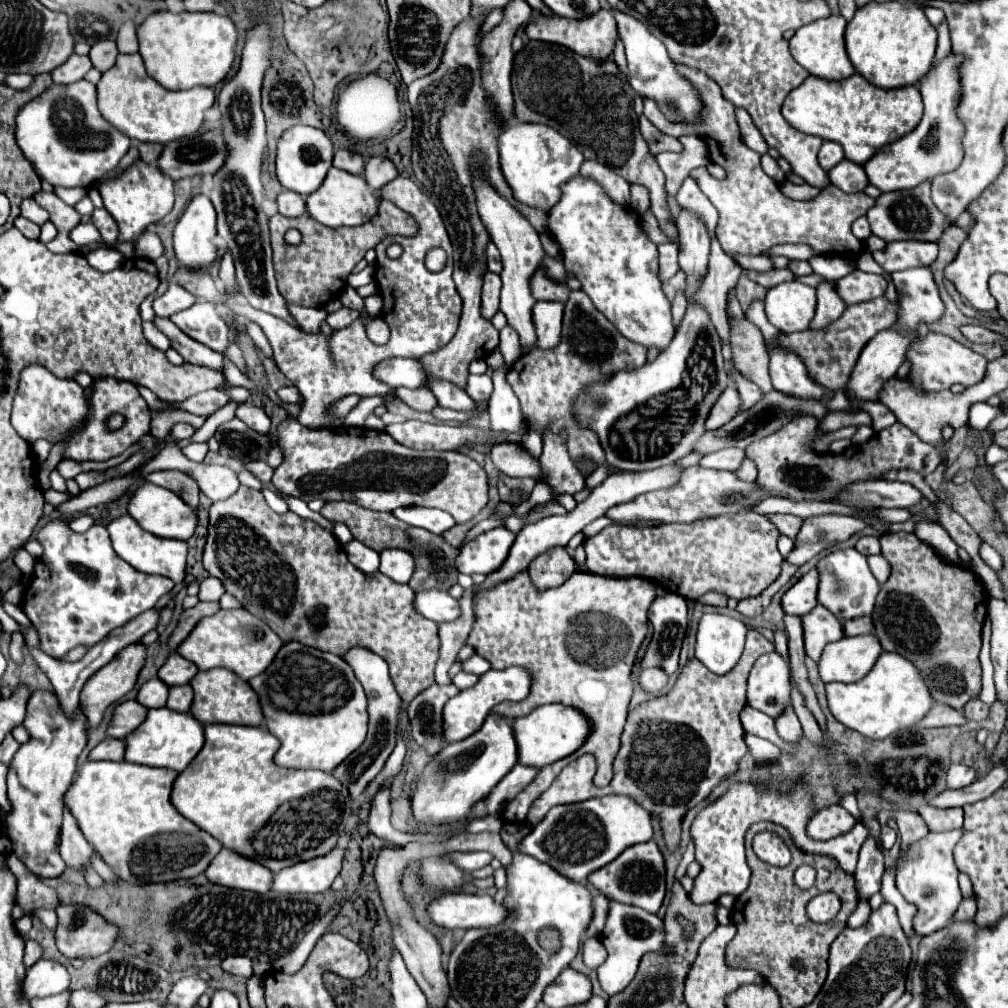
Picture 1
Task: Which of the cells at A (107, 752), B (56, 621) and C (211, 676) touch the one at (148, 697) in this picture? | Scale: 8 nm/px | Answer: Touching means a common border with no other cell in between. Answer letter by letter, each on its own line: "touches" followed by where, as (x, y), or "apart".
A: apart
B: apart
C: apart

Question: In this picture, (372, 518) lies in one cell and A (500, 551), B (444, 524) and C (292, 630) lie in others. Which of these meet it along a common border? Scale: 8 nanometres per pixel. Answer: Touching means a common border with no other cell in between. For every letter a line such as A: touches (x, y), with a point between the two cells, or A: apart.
A: touches (455, 560)
B: touches (415, 525)
C: touches (411, 588)

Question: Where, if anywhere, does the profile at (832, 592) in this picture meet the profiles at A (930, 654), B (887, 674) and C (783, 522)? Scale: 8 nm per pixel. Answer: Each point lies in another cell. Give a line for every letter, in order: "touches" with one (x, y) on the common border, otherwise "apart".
A: touches (875, 599)
B: apart
C: apart

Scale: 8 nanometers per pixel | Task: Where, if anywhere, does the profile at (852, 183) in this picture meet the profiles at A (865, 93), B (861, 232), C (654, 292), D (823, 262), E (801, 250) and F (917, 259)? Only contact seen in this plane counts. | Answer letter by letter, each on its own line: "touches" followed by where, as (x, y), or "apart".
A: touches (853, 161)
B: apart
C: apart
D: apart
E: apart
F: apart

